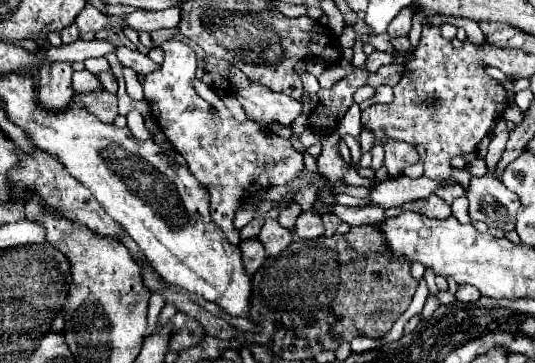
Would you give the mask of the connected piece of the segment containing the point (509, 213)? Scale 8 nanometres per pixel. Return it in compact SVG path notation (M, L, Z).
M489 173L483 177L471 177L467 197L473 221L483 221L491 229L513 231L519 199L517 193L509 191L499 177Z

